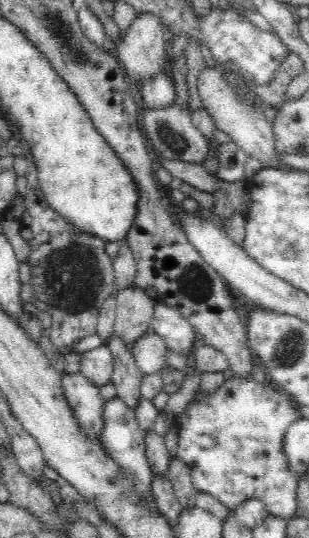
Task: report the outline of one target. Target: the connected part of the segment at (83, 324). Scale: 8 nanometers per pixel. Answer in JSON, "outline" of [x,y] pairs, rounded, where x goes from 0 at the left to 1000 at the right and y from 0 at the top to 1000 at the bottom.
{"outline":[[[97,299],[84,312],[91,335],[81,353],[81,390],[61,411],[65,435],[94,455],[87,489],[97,498],[97,528],[107,558],[165,589],[165,606],[149,613],[178,649],[197,658],[243,651],[243,638],[314,613],[320,576],[346,550],[379,539],[366,509],[362,480],[340,470],[340,448],[269,431],[217,413],[159,383],[123,340],[120,310]]]}

